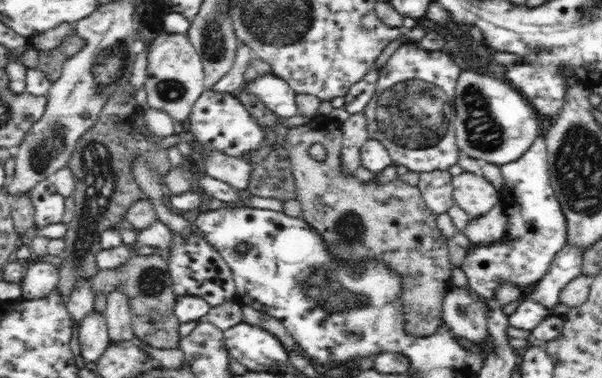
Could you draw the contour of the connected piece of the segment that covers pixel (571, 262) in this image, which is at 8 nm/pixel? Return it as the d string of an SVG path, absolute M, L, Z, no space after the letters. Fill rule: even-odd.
M565 244L555 255L545 276L526 291L526 298L544 304L545 308L553 309L560 302L560 292L574 278L582 275L583 250Z

